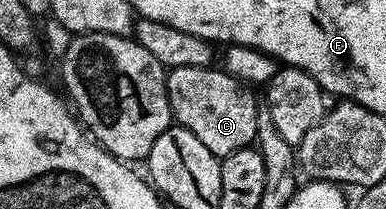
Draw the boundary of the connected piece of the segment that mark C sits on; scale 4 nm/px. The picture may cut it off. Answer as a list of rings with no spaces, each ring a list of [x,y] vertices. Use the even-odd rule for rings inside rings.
[[[212,67],[168,68],[165,84],[171,101],[174,120],[186,127],[211,153],[224,157],[239,149],[250,146],[257,138],[258,96],[253,96],[254,88],[241,82],[224,69]]]

